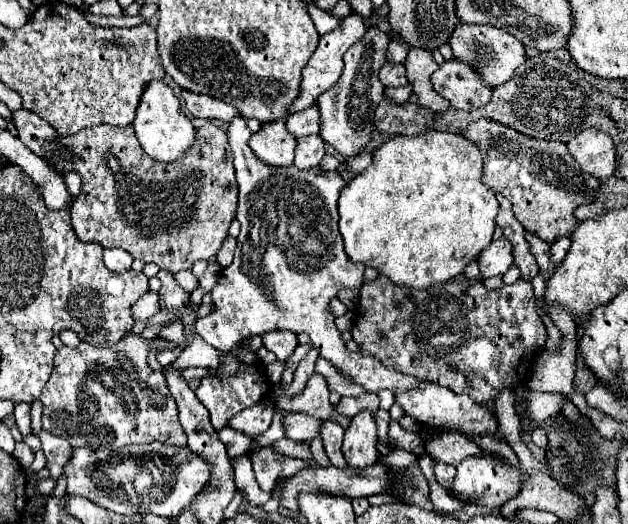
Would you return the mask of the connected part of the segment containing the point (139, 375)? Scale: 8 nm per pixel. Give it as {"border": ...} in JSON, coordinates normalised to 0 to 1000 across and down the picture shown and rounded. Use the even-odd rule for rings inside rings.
{"border":[[[204,637],[188,656],[169,664],[153,664],[137,653],[127,653],[121,664],[96,660],[86,679],[86,706],[64,752],[67,817],[86,832],[105,836],[115,851],[140,851],[146,859],[188,859],[204,847],[236,847],[245,840],[293,855],[296,836],[293,821],[287,821],[280,767],[271,756],[261,714],[236,698],[236,660],[239,653],[223,637]]]}

